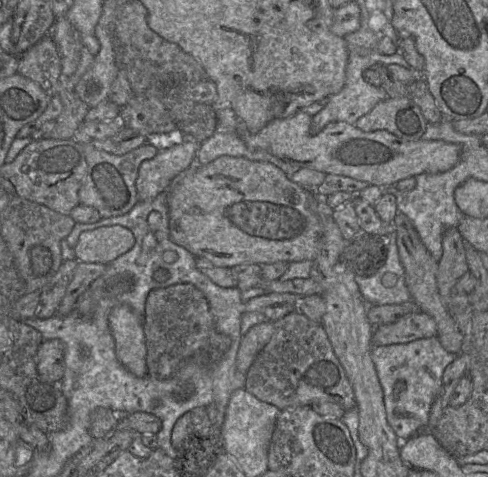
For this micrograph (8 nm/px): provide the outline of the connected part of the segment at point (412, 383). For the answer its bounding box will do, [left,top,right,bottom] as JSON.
[371,336,455,442]

